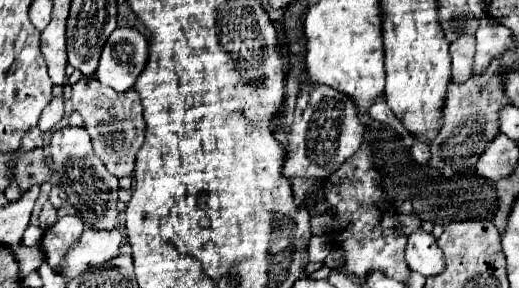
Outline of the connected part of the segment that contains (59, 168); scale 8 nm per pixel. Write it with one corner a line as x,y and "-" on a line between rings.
65,127
63,131
57,131
51,139
51,157
53,157
53,177
61,183
63,191
67,193
67,201
71,203
75,213
93,229
121,227
117,219
119,181
95,157
89,133
81,127

